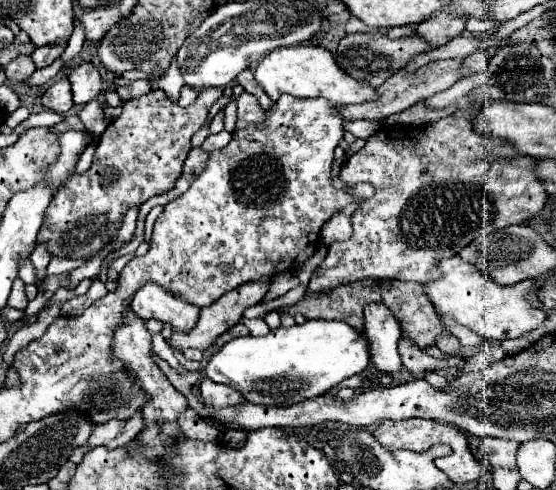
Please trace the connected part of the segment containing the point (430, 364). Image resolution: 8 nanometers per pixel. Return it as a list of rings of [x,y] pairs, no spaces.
[[[402,334],[402,338],[400,338],[400,358],[402,358],[402,364],[406,366],[406,370],[410,374],[414,374],[416,378],[422,378],[424,372],[428,372],[428,370],[456,367],[463,360],[460,355],[448,356],[444,359],[432,358],[428,354],[424,354],[418,346],[414,346],[410,342],[410,338],[406,338],[406,334]]]

